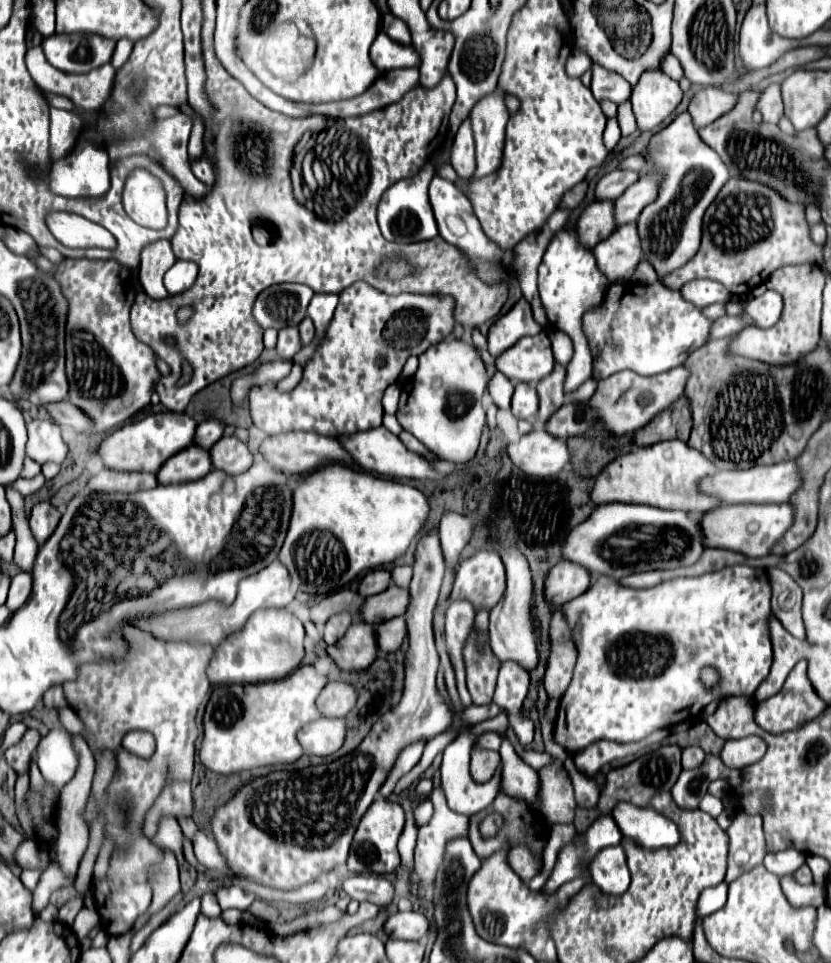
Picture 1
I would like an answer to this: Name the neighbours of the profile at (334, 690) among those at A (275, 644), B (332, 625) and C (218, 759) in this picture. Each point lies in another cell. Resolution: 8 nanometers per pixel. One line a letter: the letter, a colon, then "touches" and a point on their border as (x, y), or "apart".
A: apart
B: apart
C: touches (317, 697)

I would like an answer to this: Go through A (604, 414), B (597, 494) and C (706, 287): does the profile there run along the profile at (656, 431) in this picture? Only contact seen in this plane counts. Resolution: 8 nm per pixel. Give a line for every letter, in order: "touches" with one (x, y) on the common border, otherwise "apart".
A: touches (658, 413)
B: touches (661, 441)
C: apart

